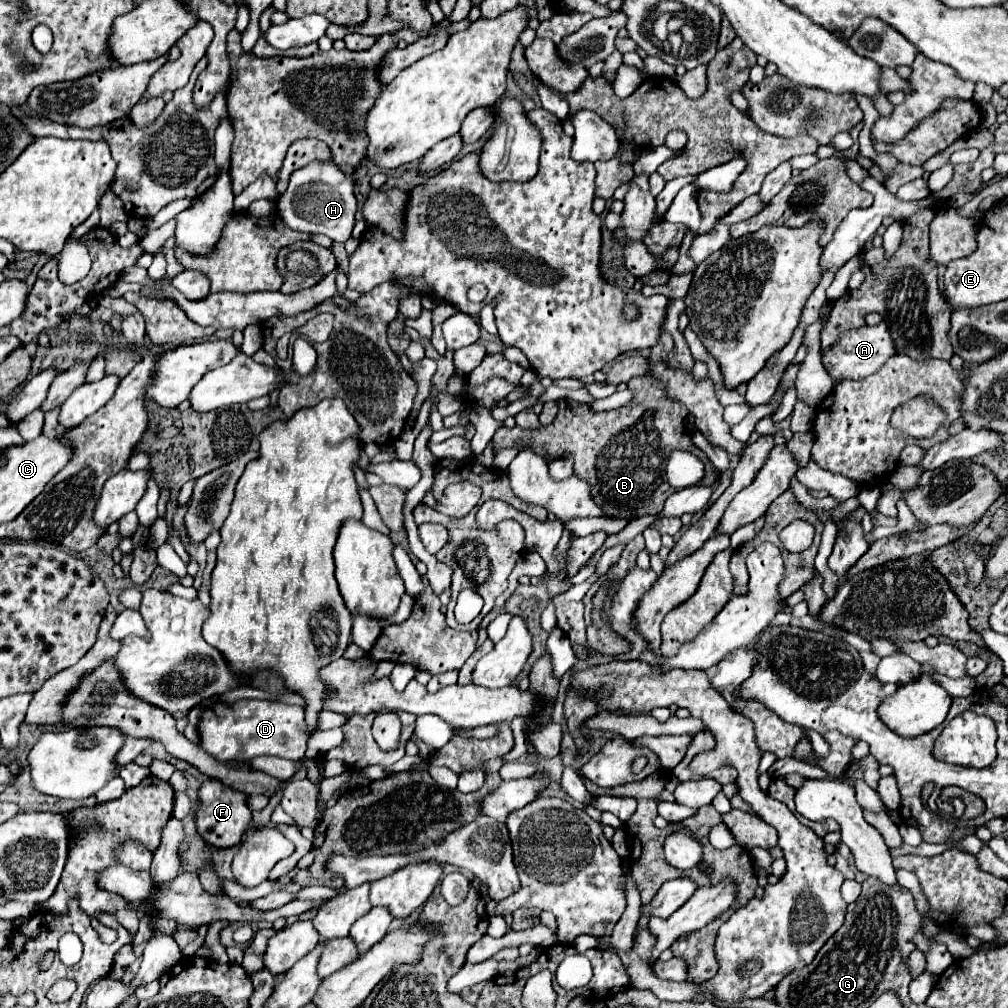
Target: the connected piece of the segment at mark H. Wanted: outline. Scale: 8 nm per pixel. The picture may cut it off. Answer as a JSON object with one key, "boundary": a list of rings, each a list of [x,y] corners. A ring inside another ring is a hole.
{"boundary":[[[312,161],[306,167],[292,173],[288,189],[278,197],[278,215],[280,219],[294,231],[302,233],[320,233],[330,237],[332,241],[344,243],[352,235],[354,215],[356,215],[356,197],[354,197],[354,181],[364,177],[367,166],[360,166],[352,177],[345,175],[330,161]]]}

